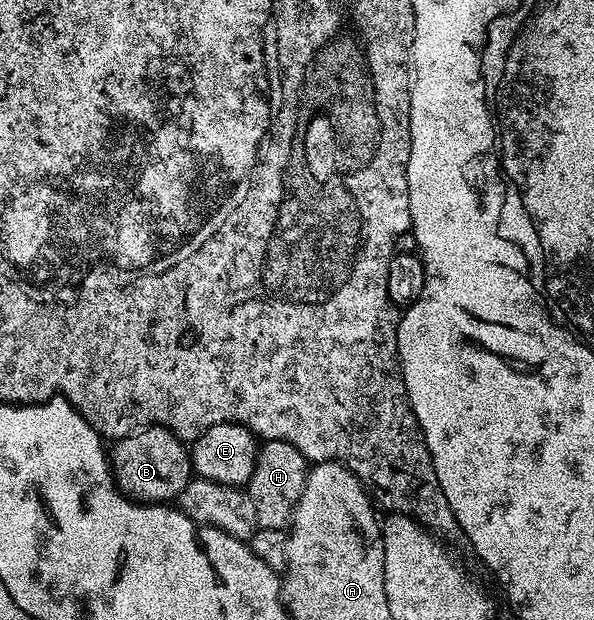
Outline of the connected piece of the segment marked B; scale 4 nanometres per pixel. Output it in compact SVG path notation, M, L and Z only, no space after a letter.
M146 426L139 432L128 434L115 443L110 450L110 465L113 479L127 497L149 504L168 504L179 499L186 484L194 477L192 455L189 447L171 434L165 426Z

